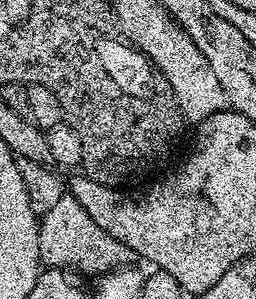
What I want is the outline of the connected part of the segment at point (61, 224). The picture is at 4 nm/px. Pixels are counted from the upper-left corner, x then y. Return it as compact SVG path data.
M70 192L41 217L39 232L39 256L48 268L78 268L95 276L113 273L129 267L135 261L135 254L120 240L115 240L108 232L92 220L89 212Z

